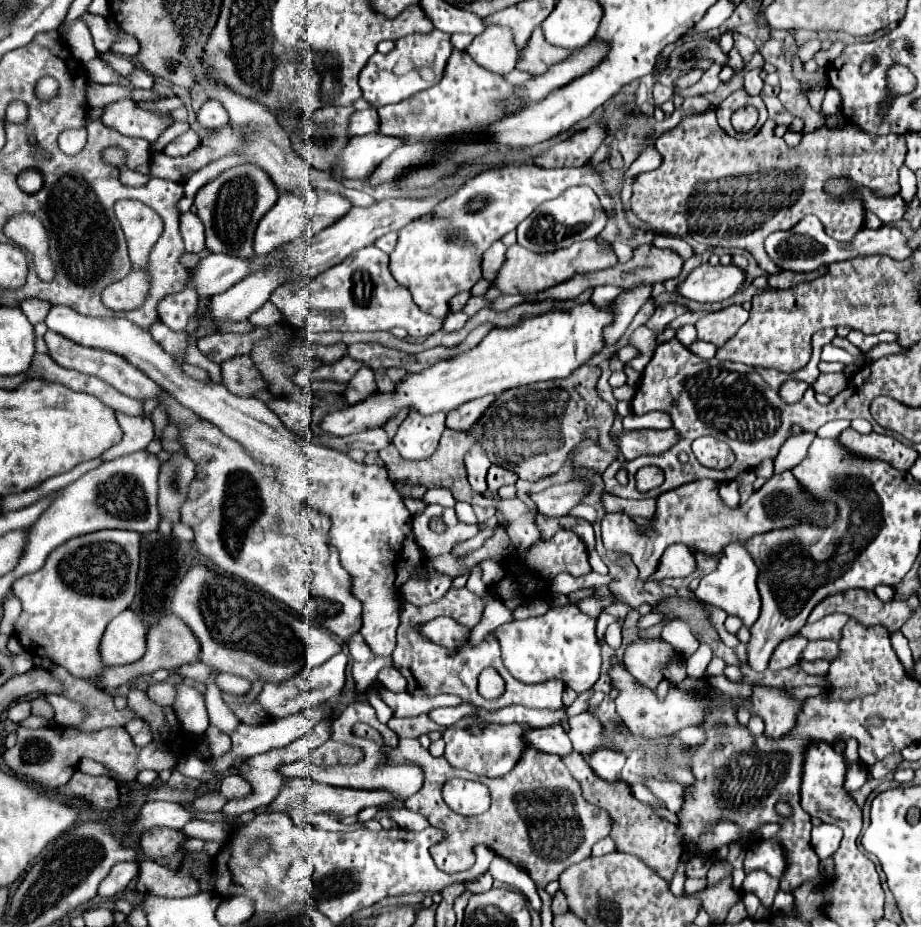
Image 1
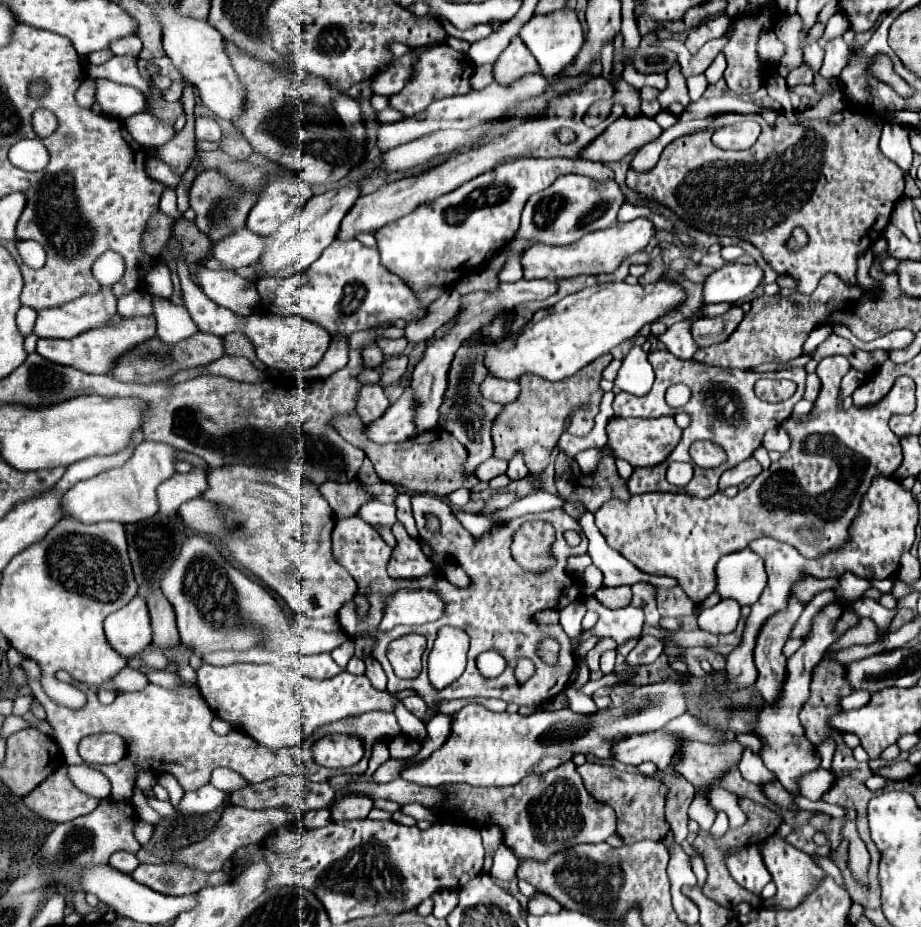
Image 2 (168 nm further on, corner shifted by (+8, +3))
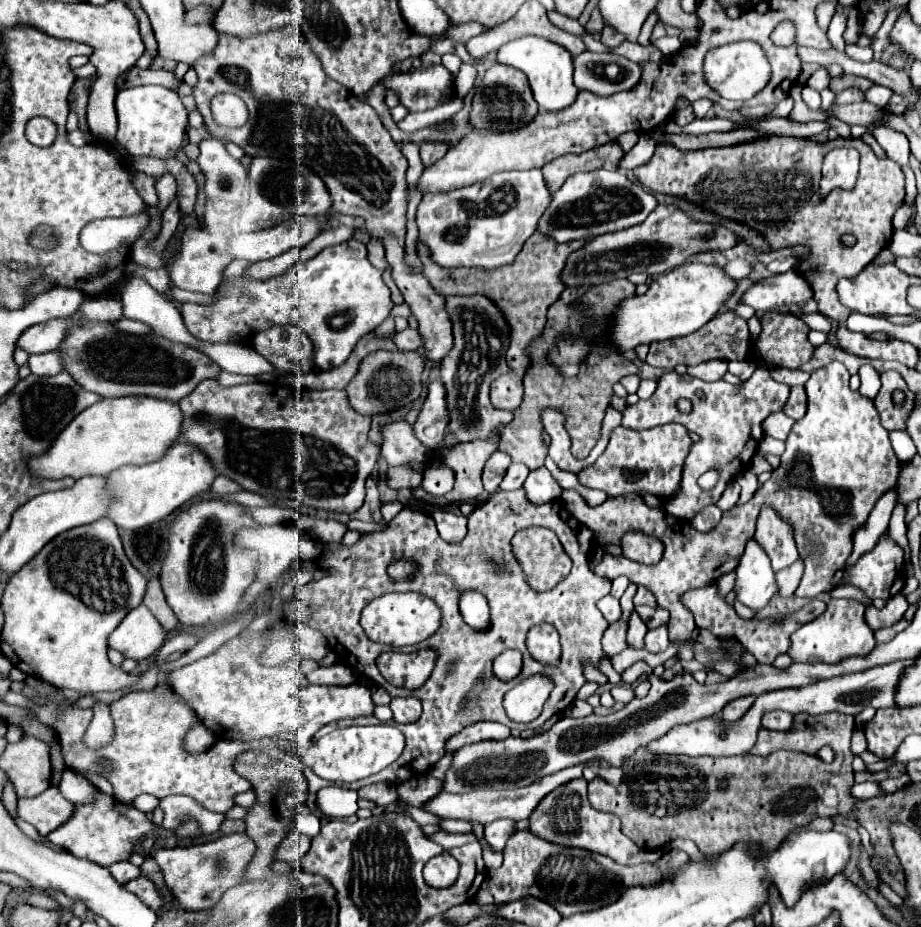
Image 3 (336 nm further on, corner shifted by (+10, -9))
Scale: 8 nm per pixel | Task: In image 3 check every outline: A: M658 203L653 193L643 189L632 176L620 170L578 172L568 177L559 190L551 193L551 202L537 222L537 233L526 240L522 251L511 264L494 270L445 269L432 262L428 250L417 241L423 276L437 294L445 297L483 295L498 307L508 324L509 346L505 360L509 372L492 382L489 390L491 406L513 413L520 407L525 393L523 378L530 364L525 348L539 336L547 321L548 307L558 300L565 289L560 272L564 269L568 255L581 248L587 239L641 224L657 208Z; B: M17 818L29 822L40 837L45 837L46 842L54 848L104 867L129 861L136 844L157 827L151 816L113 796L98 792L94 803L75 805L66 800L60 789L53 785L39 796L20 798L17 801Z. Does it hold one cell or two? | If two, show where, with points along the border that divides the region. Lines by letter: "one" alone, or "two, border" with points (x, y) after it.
A: two, border (537, 233), (539, 232), (551, 237), (559, 243), (582, 238), (585, 240)
B: two, border (76, 805), (73, 814), (45, 837)

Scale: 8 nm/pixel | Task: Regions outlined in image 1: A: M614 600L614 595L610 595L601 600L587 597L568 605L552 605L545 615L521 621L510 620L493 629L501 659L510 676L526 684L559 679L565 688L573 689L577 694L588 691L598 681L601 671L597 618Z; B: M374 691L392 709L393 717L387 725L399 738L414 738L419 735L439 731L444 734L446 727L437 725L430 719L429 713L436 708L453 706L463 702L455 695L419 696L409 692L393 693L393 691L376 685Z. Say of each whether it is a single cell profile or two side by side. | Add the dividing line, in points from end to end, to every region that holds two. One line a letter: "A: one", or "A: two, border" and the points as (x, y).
A: two, border (574, 602), (585, 614), (596, 618)
B: two, border (428, 714), (423, 713), (412, 717), (394, 716)

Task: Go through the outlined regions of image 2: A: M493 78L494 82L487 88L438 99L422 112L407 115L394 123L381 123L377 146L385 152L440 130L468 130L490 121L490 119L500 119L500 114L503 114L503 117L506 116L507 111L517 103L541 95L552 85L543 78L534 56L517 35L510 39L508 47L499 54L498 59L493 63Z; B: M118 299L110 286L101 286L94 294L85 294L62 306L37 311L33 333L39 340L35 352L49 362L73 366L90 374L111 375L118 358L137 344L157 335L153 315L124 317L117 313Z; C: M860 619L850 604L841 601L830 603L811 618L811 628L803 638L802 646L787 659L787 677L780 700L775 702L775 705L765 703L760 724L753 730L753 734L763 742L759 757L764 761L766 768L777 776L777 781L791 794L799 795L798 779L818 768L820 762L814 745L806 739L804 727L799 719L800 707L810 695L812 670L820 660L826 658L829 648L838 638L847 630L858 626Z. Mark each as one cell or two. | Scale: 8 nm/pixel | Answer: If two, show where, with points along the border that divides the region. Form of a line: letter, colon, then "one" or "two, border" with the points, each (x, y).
A: two, border (538, 71), (525, 74), (507, 87), (499, 85), (494, 81)
B: two, border (116, 313), (101, 325), (83, 330), (72, 337), (41, 337), (39, 339)
C: one

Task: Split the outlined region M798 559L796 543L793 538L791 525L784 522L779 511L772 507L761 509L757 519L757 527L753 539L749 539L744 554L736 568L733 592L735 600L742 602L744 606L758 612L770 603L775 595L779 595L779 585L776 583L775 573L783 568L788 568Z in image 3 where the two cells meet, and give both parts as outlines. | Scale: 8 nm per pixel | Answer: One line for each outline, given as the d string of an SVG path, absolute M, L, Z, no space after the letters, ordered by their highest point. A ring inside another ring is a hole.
M772 507L761 509L753 539L770 558L772 571L775 573L788 568L798 559L791 525L784 522L779 511Z
M749 539L735 572L735 600L754 612L764 608L775 595L779 595L779 585L770 558L755 539Z

